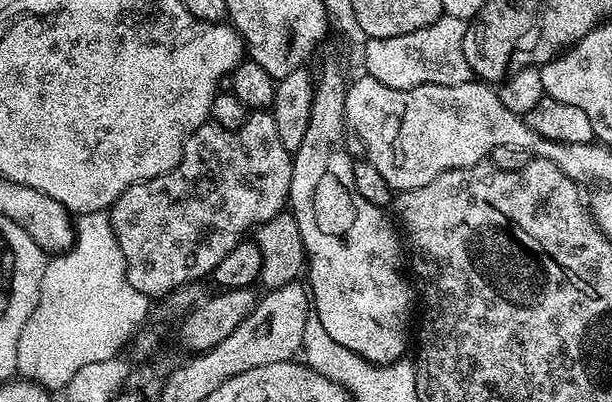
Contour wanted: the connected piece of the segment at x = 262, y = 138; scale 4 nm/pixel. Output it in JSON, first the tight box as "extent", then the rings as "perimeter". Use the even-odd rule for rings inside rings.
{"extent":[109,111,292,299],"perimeter":[[[270,111],[248,112],[247,121],[240,129],[226,129],[214,123],[197,127],[197,131],[193,131],[193,135],[189,135],[189,139],[183,145],[183,158],[181,163],[177,163],[177,167],[173,167],[173,171],[129,186],[111,205],[109,210],[111,226],[117,235],[121,255],[125,255],[129,283],[133,283],[133,287],[137,287],[137,291],[144,293],[148,299],[155,299],[155,297],[163,296],[166,298],[176,289],[182,289],[195,283],[191,281],[199,281],[202,277],[210,278],[215,272],[217,263],[221,263],[221,259],[225,259],[225,255],[229,255],[229,251],[233,251],[233,247],[237,247],[239,241],[244,240],[256,227],[272,221],[278,213],[284,212],[288,208],[291,195],[292,156],[292,153],[281,144],[281,138],[277,135],[277,123],[273,123],[273,115]]]}

